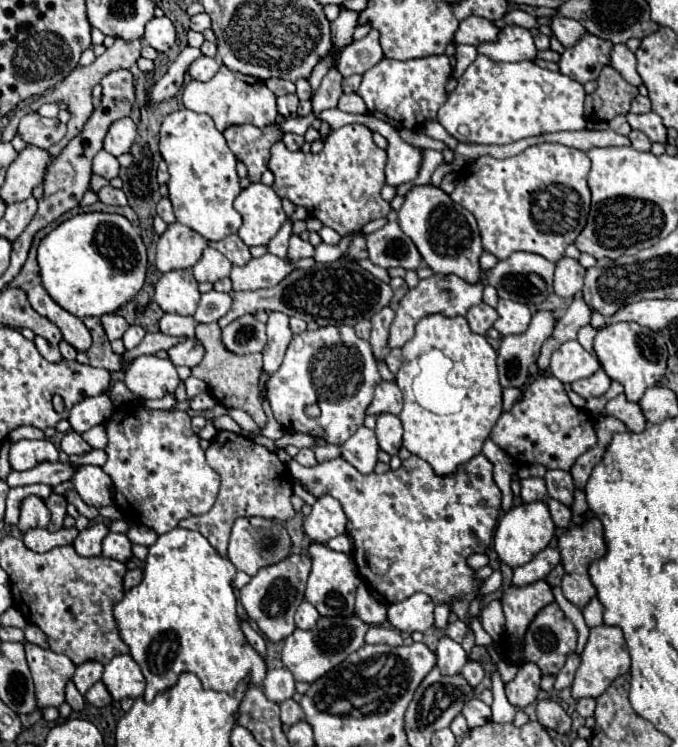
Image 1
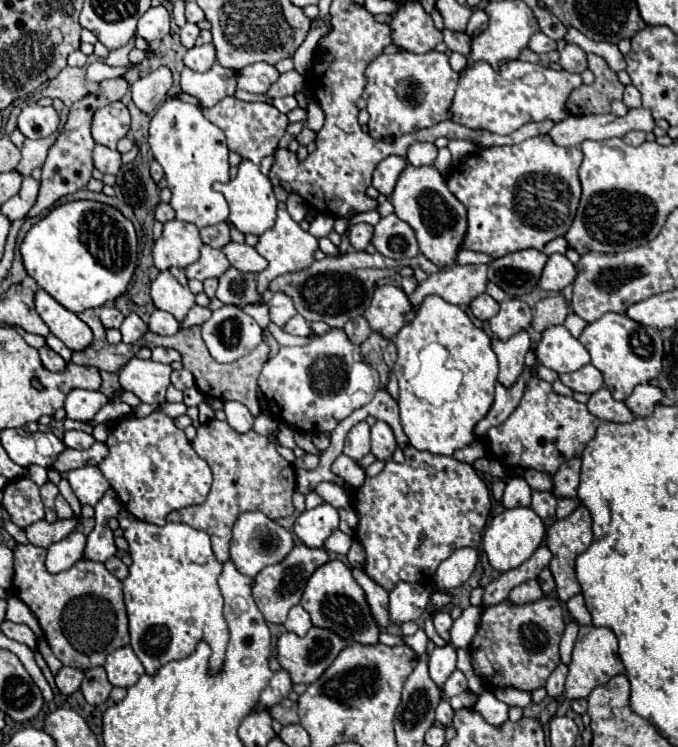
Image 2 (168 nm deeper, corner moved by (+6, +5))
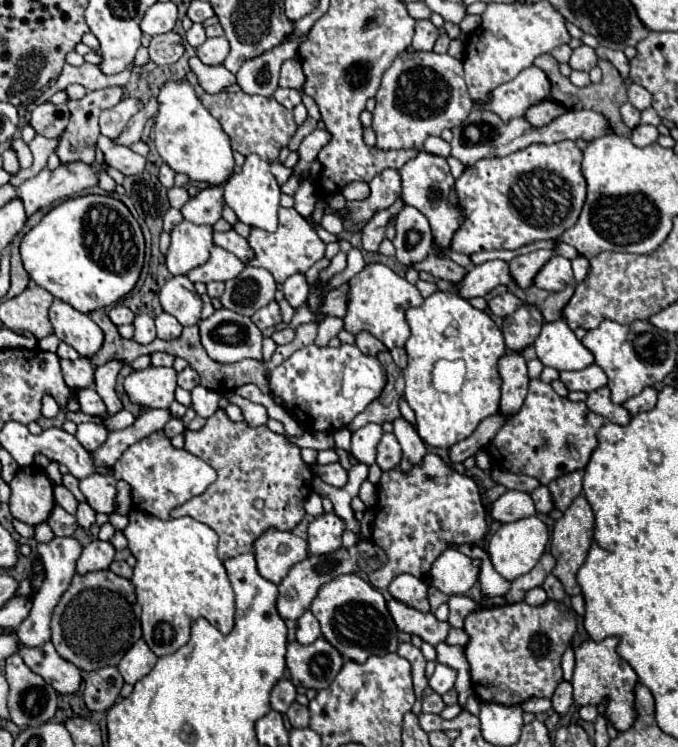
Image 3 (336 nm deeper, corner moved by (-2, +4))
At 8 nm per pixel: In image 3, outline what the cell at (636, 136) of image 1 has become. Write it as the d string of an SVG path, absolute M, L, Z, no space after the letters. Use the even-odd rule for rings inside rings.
M639 124L637 128L633 128L633 134L631 134L631 140L635 146L643 148L643 146L649 146L653 142L657 142L657 128L655 126L645 126L645 124Z

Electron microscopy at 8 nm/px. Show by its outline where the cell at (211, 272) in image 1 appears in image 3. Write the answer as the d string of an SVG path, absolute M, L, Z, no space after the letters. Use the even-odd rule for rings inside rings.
M213 246L211 258L203 266L193 268L187 276L191 282L203 282L203 284L213 282L213 280L227 282L227 280L235 278L243 268L245 268L245 264L237 256L233 256L231 252L227 252L219 246Z

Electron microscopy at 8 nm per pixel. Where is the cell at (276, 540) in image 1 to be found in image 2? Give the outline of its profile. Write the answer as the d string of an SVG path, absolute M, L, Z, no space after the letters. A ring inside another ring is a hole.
M251 511L243 513L235 527L233 527L233 539L231 539L231 561L237 565L237 569L243 575L255 577L263 567L281 563L289 551L293 549L293 537L287 529L265 517L261 511Z

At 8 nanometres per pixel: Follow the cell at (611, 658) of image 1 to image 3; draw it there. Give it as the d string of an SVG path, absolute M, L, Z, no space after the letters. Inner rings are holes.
M611 636L605 638L603 642L595 640L585 640L577 650L575 650L575 672L573 672L573 700L579 706L593 704L597 706L605 698L609 700L607 704L607 720L619 730L627 730L633 720L635 720L635 710L633 710L633 688L637 684L637 674L635 670L617 654L617 644L619 638Z

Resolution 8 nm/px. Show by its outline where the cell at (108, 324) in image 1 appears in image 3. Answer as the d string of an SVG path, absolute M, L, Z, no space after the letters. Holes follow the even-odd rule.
M123 304L113 306L113 308L109 310L109 314L107 314L107 316L111 318L111 322L113 322L115 326L121 326L121 324L131 324L131 322L133 322L133 318L135 318L135 314L133 314L127 306L123 306Z

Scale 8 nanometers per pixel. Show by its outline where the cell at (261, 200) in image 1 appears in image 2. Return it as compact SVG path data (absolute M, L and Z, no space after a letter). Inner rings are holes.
M243 159L241 165L239 165L237 177L231 179L229 183L219 183L217 191L221 191L223 197L227 199L229 209L231 209L229 219L233 221L233 225L241 233L261 235L261 233L265 233L267 229L273 227L273 223L277 219L277 199L273 195L273 185L271 185L269 177L259 171L259 165Z

